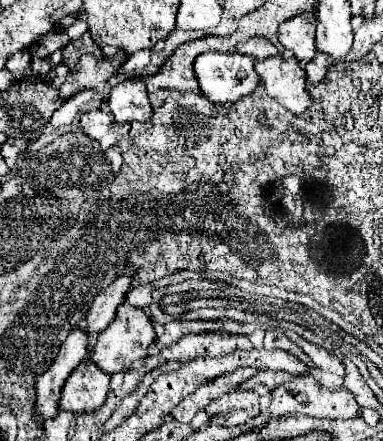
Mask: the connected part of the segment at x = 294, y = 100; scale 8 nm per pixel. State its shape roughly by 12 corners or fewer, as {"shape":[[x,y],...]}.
{"shape":[[294,56],[256,60],[270,98],[294,114],[310,106],[306,72]]}

